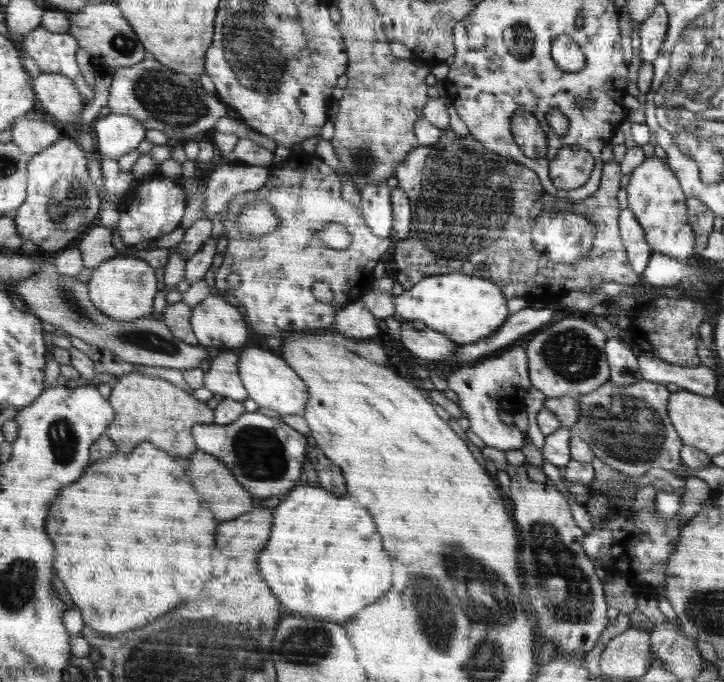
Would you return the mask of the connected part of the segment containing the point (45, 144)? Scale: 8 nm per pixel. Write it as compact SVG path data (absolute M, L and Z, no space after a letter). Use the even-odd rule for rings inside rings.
M32 116L18 119L11 131L13 141L18 143L18 146L22 146L22 150L30 156L48 149L62 138L56 124L48 124L48 121L38 122Z

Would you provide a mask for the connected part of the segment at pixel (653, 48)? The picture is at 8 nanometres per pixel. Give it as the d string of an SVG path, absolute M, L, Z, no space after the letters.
M662 3L653 7L651 15L640 24L639 30L639 56L642 61L652 62L656 60L668 32L668 13Z

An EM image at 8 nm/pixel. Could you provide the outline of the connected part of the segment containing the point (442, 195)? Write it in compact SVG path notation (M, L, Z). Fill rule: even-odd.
M451 128L442 129L440 140L432 146L418 145L407 158L404 158L403 164L394 177L398 180L398 187L409 199L412 213L409 238L399 241L395 248L394 262L399 270L396 282L402 284L407 291L422 278L444 274L444 272L474 274L478 264L486 264L482 278L490 278L490 282L493 283L498 282L507 300L520 296L524 298L532 290L536 300L540 298L550 300L550 298L562 298L571 290L596 292L602 282L614 281L624 286L640 284L643 277L633 269L629 258L626 258L627 250L624 250L620 240L621 212L616 200L616 192L620 190L620 178L623 177L620 166L621 164L614 159L605 162L602 183L597 193L571 206L582 216L592 219L594 227L597 228L592 252L578 262L554 262L541 254L532 242L532 222L534 217L538 217L538 210L540 210L538 192L544 189L536 172L530 170L530 167L514 162L511 158L496 154L470 134L458 135ZM488 212L490 212L490 224L492 224L490 240L488 240Z

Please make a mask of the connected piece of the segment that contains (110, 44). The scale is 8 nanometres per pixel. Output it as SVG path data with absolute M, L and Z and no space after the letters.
M114 2L90 4L85 8L65 13L71 20L69 33L81 43L82 50L90 54L95 68L101 67L112 74L117 69L134 66L144 60L146 56L144 46L140 44L134 30L130 28L130 24L126 22L126 18L122 16L120 8Z

